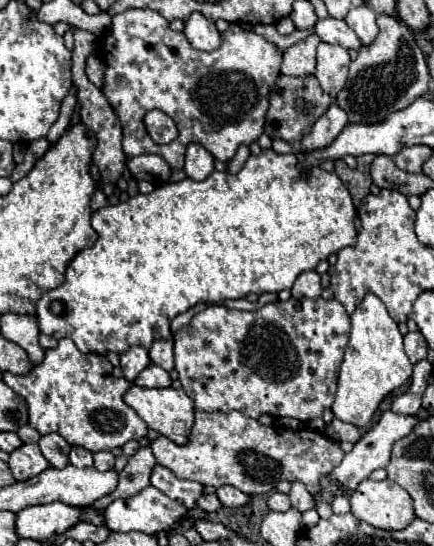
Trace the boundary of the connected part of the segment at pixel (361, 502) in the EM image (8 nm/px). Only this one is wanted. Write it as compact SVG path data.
M362 480L350 496L350 512L382 530L402 530L416 516L408 492L392 480Z

